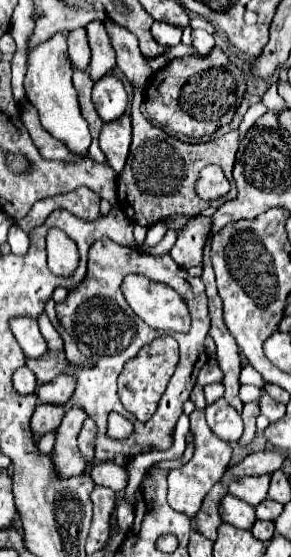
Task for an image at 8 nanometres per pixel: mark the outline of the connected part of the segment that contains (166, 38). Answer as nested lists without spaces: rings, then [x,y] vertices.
[[[153,22],[151,26],[151,34],[161,46],[177,46],[181,42],[181,32],[181,28],[175,28],[173,24],[165,22]]]

